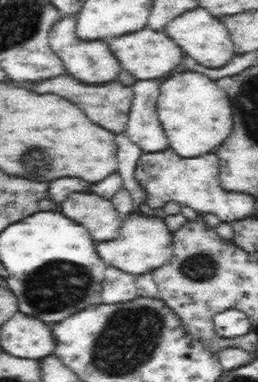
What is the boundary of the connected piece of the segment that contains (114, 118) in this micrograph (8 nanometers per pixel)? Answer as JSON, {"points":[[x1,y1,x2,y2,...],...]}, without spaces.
{"points":[[66,75,55,77,46,81,46,83,40,83,40,85,31,85,31,89,34,89,34,92,50,93,67,99,78,106,86,114,88,120,111,131,114,135,122,133,126,129,130,101,132,101,132,90,123,86,120,82,116,81,110,83,110,85,102,85,102,87,87,87,80,85,76,80]]}

